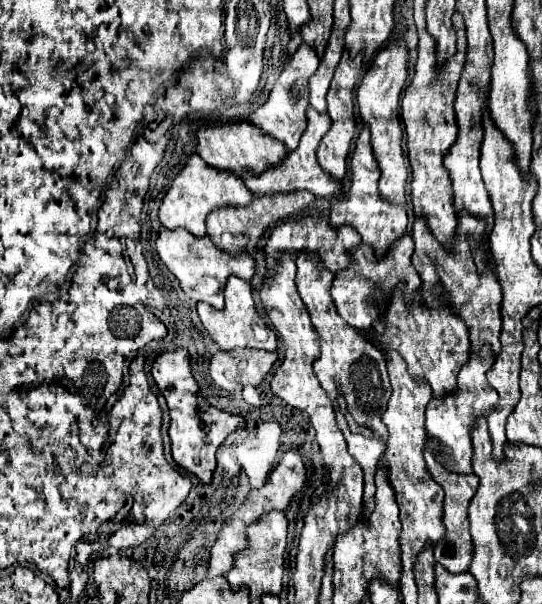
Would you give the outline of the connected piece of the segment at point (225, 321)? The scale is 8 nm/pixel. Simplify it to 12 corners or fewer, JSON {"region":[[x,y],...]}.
{"region":[[228,278],[224,310],[198,302],[222,350],[276,350],[252,286]]}

